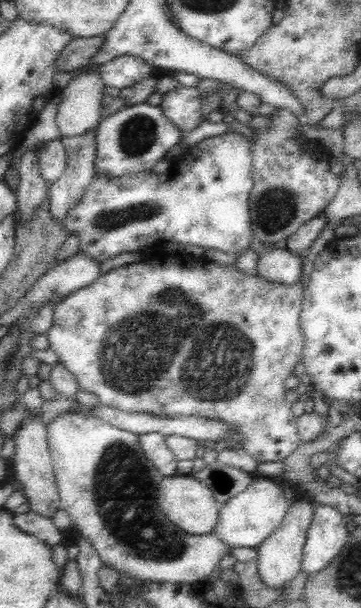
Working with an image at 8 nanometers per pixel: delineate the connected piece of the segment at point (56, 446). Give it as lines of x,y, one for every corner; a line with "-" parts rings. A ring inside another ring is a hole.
89,410
84,411
64,411
62,415
54,417
50,421
47,428
47,443
51,454
51,461
53,462
53,473
57,489
59,490
59,497
61,498
62,509
64,509
73,521
74,531
79,535
85,537
91,543
91,546
96,550
100,556
100,562
106,567
110,567
121,573
122,580
126,582
142,582
142,581
158,581
158,582
174,582
189,584
192,582
206,582
209,578
218,573
216,567
219,566
222,555
227,555
229,546
218,541
214,537
215,533
208,533
208,535
188,535
184,533
177,525
174,525
166,516
161,514
161,508
157,505
157,491
164,477
156,470
156,467
145,458
144,451
139,443
139,436
126,430
117,429
112,425
106,423
99,417
94,417

